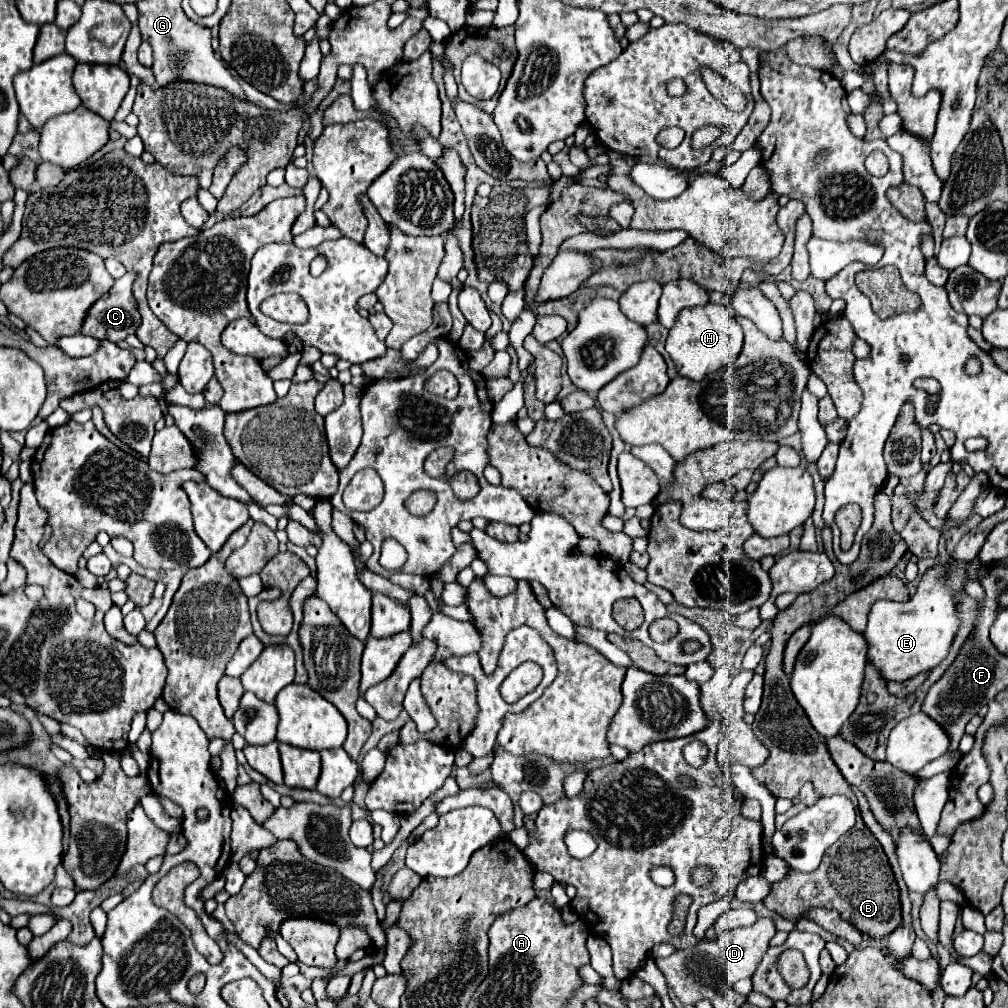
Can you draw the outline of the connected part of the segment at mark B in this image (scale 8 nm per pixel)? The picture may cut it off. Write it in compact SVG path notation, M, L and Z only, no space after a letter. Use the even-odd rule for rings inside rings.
M860 814L856 820L856 826L850 830L848 836L858 836L858 858L836 858L842 842L832 844L826 850L826 854L832 860L822 860L822 864L810 874L790 870L790 876L786 880L772 884L772 892L764 900L764 906L772 912L778 912L786 920L802 918L804 912L812 906L834 908L842 914L844 920L848 920L860 932L866 932L876 940L888 936L894 928L898 928L898 924L902 922L898 884L896 884L890 864L882 852L882 846L878 844L878 840L874 840L870 830L862 822ZM854 862L856 862L856 870L854 870Z

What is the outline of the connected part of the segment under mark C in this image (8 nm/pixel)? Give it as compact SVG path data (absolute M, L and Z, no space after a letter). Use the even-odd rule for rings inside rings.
M126 272L114 282L110 292L90 308L82 334L96 336L98 340L106 338L116 344L136 332L140 326L140 314L132 296L134 278L134 272Z

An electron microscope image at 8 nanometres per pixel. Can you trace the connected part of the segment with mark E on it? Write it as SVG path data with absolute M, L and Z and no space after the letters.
M946 562L944 566L938 564L922 576L912 600L874 602L864 638L868 642L868 664L872 664L886 682L906 682L920 672L928 672L946 658L954 634L958 632L954 596L964 590L964 576L966 564L962 562Z

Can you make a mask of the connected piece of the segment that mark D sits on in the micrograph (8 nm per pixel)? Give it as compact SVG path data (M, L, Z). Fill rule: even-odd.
M758 918L752 926L718 932L716 940L712 942L704 940L704 942L698 942L694 948L678 950L668 958L658 958L656 966L662 970L668 986L676 992L680 1002L694 1004L704 998L712 1000L716 994L730 990L734 982L742 978L752 978L774 934L776 934L774 922L770 918ZM696 992L700 992L700 996Z

